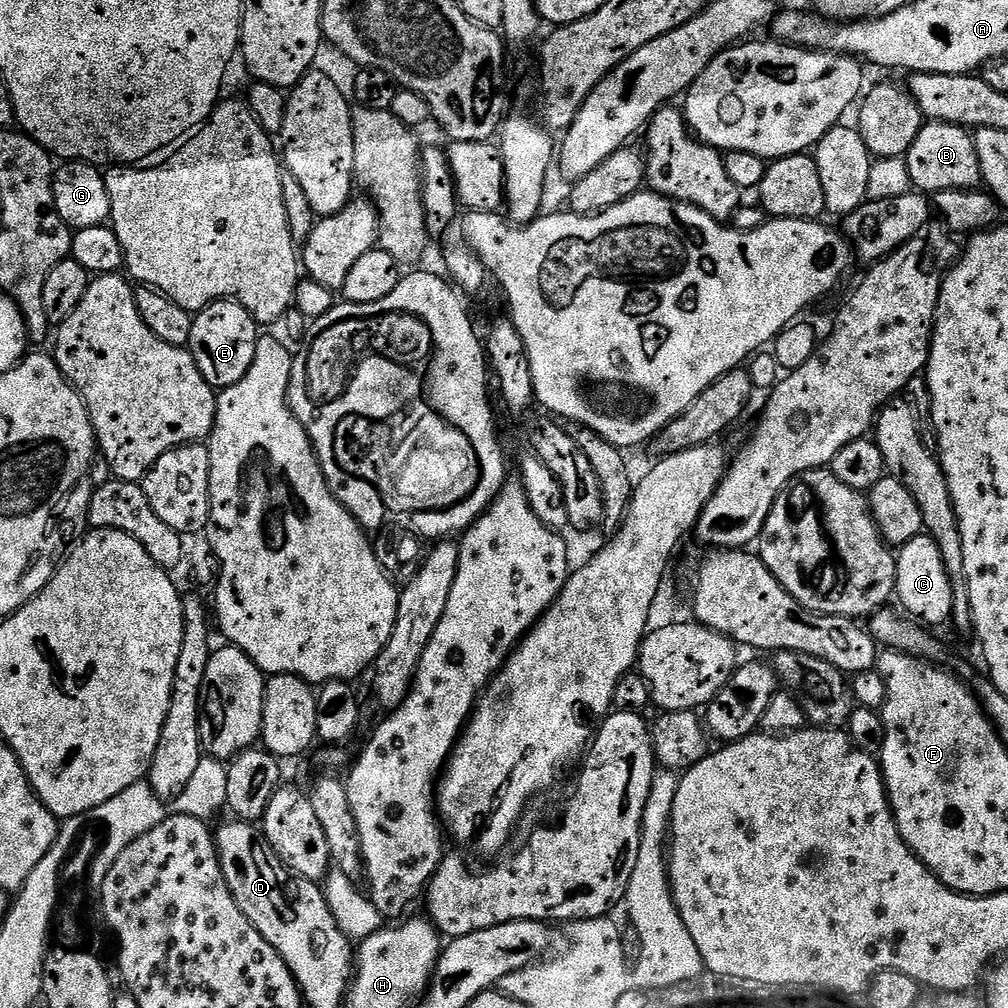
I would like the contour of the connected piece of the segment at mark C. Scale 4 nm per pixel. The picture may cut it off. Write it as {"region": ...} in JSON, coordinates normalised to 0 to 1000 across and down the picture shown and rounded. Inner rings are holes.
{"region":[[[914,530],[903,534],[903,538],[892,541],[889,553],[889,590],[888,594],[893,595],[892,602],[904,614],[918,620],[929,621],[925,619],[941,618],[944,615],[944,598],[946,589],[944,588],[944,574],[940,571],[938,558],[935,554],[935,546],[927,538],[927,534],[920,530]]]}

